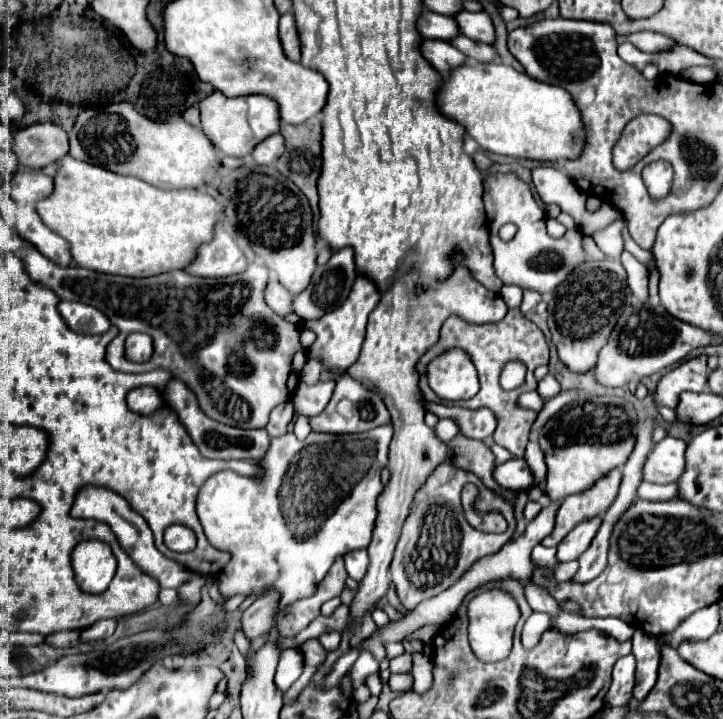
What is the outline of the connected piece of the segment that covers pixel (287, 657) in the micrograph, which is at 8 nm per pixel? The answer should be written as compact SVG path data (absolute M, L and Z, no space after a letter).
M286 649L280 657L278 671L276 671L276 687L280 687L284 693L290 689L290 685L300 677L304 665L304 655L300 649Z

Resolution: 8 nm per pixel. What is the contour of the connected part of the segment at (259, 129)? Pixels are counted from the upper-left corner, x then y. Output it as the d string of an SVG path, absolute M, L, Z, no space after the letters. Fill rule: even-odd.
M214 91L204 101L198 103L200 107L200 129L212 141L214 149L230 157L246 157L252 149L264 141L268 135L278 131L278 105L270 97L264 95L250 95L250 97L236 97L230 99L220 91Z

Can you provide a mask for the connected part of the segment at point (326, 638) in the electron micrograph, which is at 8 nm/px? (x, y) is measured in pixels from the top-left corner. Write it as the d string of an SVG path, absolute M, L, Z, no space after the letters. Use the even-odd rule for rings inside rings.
M326 633L326 635L322 635L322 637L320 637L320 643L324 645L324 649L326 649L326 651L336 651L336 649L340 647L341 639L342 637L340 633Z

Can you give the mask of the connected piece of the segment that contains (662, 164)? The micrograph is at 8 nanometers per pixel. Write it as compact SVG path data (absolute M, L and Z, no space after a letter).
M656 161L644 167L642 179L650 196L659 194L659 190L667 190L667 187L670 187L670 182L673 182L672 171L672 167L666 161Z

